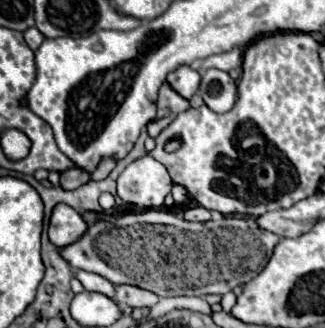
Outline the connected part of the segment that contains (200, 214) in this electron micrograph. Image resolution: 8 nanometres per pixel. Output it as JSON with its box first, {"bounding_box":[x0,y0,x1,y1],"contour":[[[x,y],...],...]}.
{"bounding_box":[182,205,212,221],"contour":[[[200,205],[186,209],[186,211],[182,213],[182,217],[184,217],[186,221],[210,221],[210,219],[212,219],[210,211],[204,209],[204,207],[200,207]]]}

